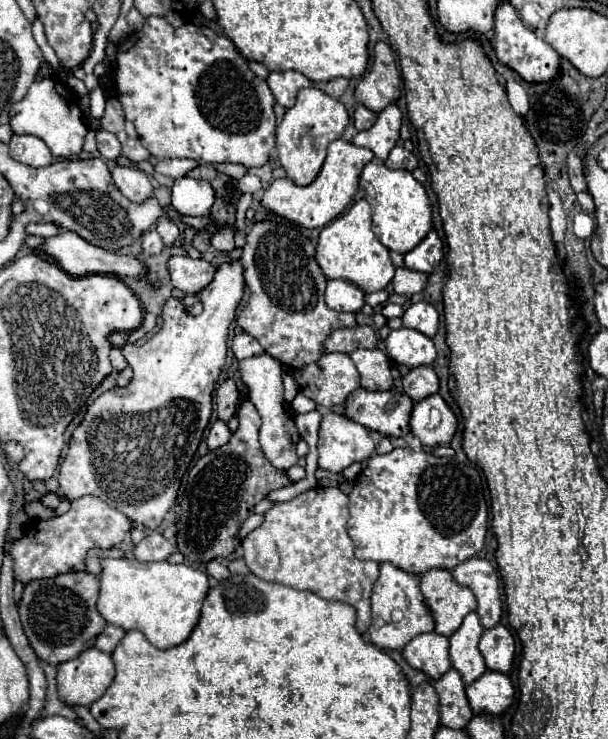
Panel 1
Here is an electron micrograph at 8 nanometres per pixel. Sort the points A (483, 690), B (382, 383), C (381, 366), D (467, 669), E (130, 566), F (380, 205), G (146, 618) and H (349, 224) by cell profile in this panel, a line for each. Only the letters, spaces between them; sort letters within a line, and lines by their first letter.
A
B C
D
E G
F
H

